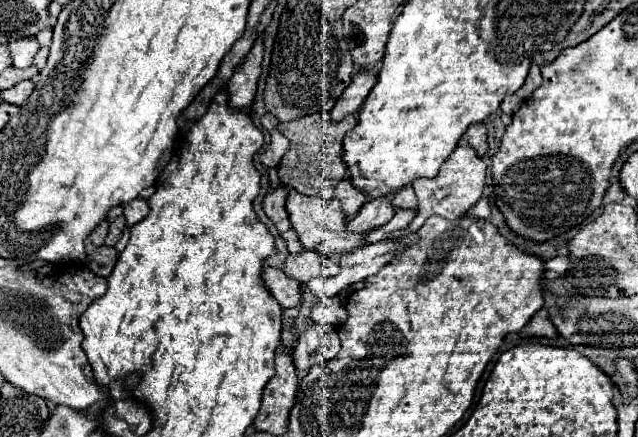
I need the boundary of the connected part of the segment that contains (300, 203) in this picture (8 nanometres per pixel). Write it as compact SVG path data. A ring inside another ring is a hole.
M288 189L288 191L290 193L288 193L288 201L286 201L286 211L290 215L292 229L298 233L304 249L314 249L328 257L340 257L340 255L352 253L354 249L358 249L366 243L368 233L350 233L348 231L346 213L342 211L338 199L324 201L322 197L308 197L294 189Z

